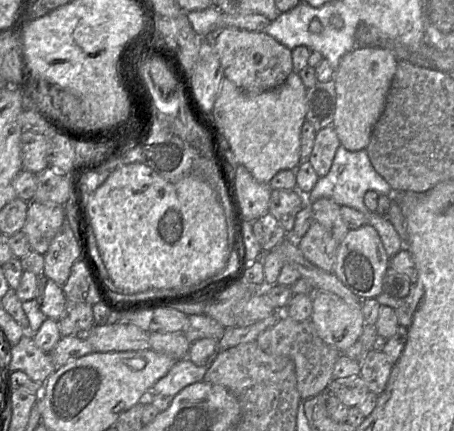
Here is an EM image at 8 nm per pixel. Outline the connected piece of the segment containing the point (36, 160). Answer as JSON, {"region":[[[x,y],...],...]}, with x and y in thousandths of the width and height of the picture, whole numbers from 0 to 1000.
{"region":[[[51,304],[46,311],[46,350],[51,392],[81,406],[108,387],[104,316]]]}

